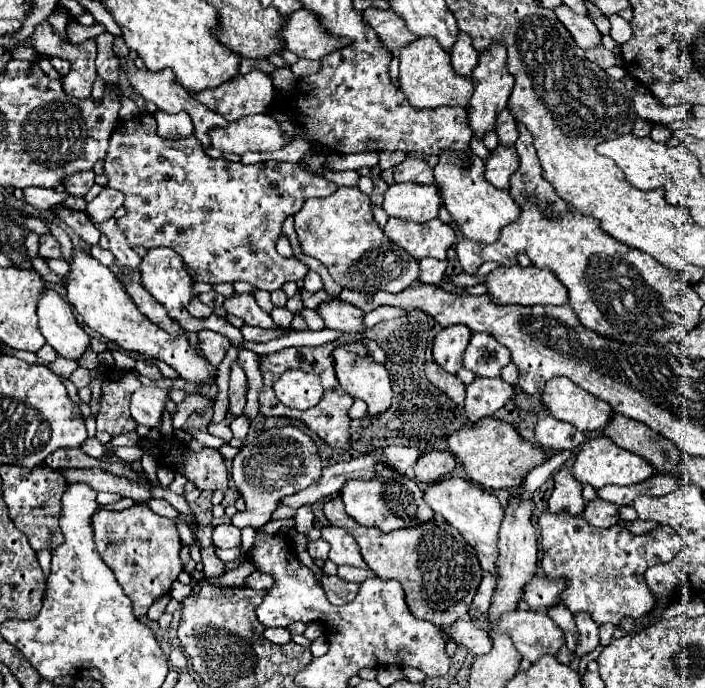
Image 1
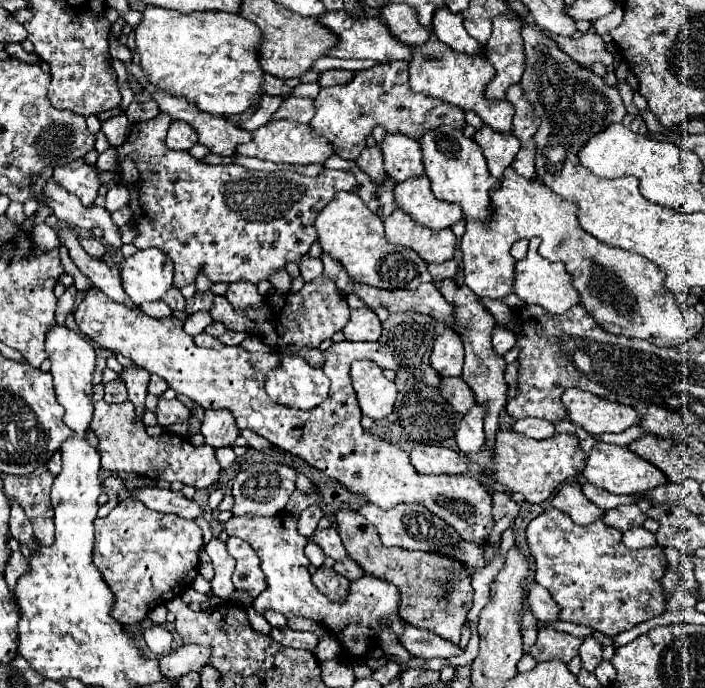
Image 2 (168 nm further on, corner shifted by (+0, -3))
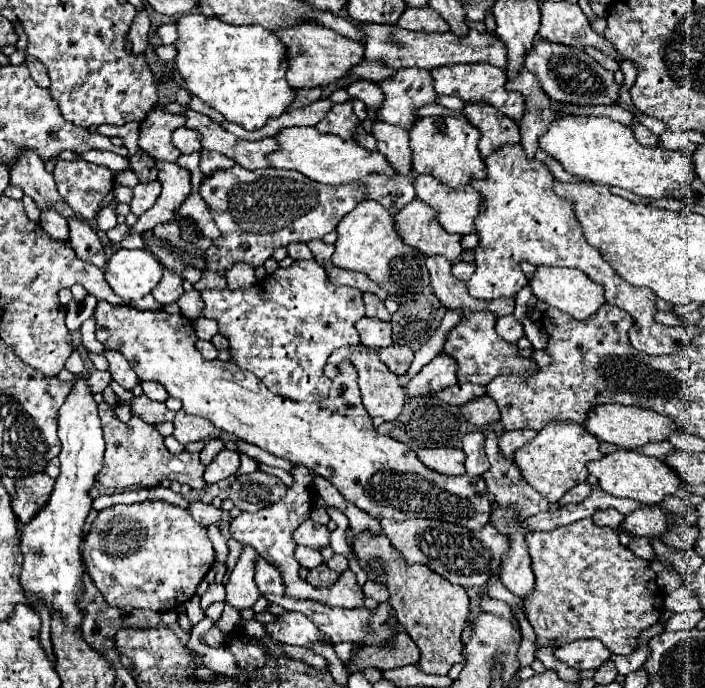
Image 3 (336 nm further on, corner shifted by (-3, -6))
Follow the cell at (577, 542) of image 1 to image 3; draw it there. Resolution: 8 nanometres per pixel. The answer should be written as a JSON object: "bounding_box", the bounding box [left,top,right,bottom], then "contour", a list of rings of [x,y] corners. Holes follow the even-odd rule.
{"bounding_box":[524,519,664,655],"contour":[[[592,519],[558,527],[554,531],[530,531],[526,535],[528,551],[536,585],[532,597],[524,597],[524,611],[538,635],[538,647],[560,647],[576,639],[600,639],[612,653],[630,655],[636,651],[636,641],[642,631],[658,623],[664,611],[664,593],[656,587],[656,573],[650,563],[636,557],[628,547],[618,543],[618,533],[612,527],[598,527]]]}

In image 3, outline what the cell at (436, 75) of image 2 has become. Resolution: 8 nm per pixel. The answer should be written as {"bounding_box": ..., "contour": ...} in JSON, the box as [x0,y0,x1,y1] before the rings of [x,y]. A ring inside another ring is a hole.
{"bounding_box":[430,63,524,123],"contour":[[[472,63],[472,65],[450,65],[450,67],[436,67],[430,71],[434,79],[434,89],[440,95],[454,95],[462,101],[486,101],[506,117],[514,119],[516,123],[524,115],[524,97],[516,91],[506,91],[506,73],[500,67],[488,63]]]}

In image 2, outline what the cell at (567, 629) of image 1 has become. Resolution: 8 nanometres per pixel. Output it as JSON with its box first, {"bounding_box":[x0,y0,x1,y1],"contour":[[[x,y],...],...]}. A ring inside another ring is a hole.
{"bounding_box":[527,584,561,622],"contour":[[[533,584],[529,588],[529,594],[527,594],[527,602],[529,602],[529,608],[531,612],[541,620],[541,622],[557,622],[557,612],[561,614],[561,608],[557,606],[557,602],[553,602],[553,598],[549,596],[549,592],[539,586],[539,584]]]}

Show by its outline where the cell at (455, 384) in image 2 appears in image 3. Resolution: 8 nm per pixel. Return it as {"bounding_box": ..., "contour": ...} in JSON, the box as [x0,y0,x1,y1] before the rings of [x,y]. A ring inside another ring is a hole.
{"bounding_box":[460,395,500,427],"contour":[[[484,395],[476,401],[470,401],[470,403],[462,405],[460,409],[462,409],[462,415],[466,417],[466,421],[476,425],[476,427],[486,427],[486,425],[492,425],[500,419],[498,405],[488,395]]]}

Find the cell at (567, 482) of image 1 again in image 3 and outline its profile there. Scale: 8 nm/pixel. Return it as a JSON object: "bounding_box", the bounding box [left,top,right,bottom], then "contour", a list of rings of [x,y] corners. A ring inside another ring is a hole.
{"bounding_box":[592,509,624,529],"contour":[[[606,509],[606,511],[598,511],[598,513],[594,513],[592,519],[596,521],[596,525],[606,525],[606,527],[616,529],[616,527],[622,525],[624,515],[622,515],[620,511],[616,511],[616,509]]]}

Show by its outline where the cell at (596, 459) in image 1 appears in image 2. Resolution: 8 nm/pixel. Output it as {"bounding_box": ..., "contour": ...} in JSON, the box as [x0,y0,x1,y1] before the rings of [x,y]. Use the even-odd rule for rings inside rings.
{"bounding_box":[583,442,667,494],"contour":[[[595,442],[593,450],[587,458],[587,464],[583,468],[583,476],[593,486],[605,488],[613,494],[645,494],[667,482],[665,474],[659,468],[655,468],[653,464],[649,464],[647,460],[639,458],[637,454],[633,454],[631,450],[627,450],[623,446],[605,444],[605,442]]]}

